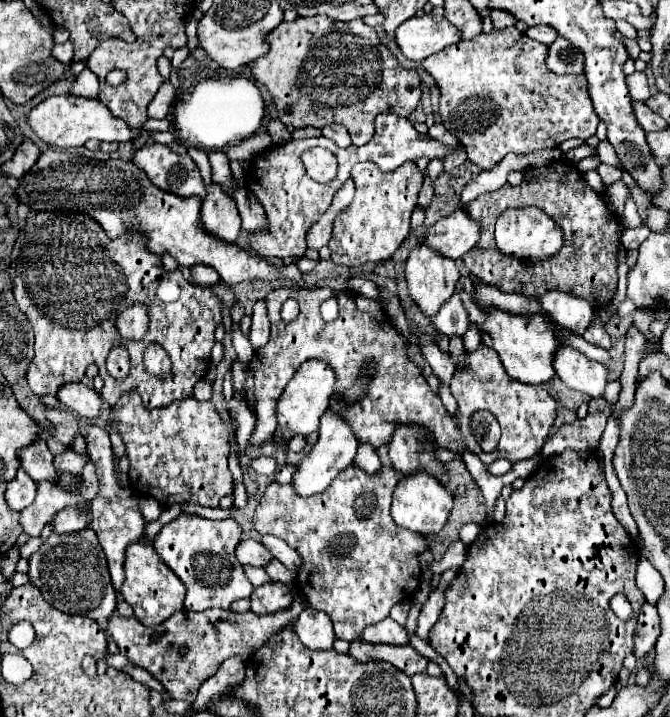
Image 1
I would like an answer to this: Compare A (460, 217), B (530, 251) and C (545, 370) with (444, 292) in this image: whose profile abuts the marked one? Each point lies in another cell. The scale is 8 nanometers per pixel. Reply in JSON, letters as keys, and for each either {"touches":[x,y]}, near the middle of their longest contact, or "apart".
{"A":{"touches":[438,252]},"B":"apart","C":{"touches":[456,282]}}

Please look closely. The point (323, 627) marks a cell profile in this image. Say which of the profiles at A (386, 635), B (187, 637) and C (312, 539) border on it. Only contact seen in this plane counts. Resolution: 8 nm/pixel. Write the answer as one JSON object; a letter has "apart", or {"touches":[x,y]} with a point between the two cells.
{"A":"apart","B":{"touches":[300,611]},"C":{"touches":[329,618]}}

